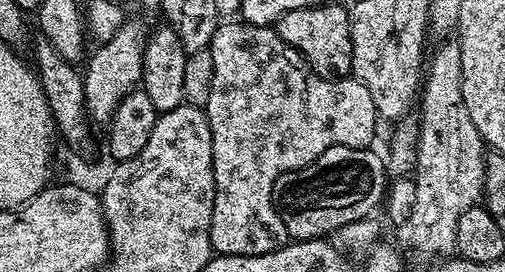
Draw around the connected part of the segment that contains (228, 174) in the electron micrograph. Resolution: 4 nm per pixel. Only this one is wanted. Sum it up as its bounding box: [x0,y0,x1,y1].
[203,19,379,255]

